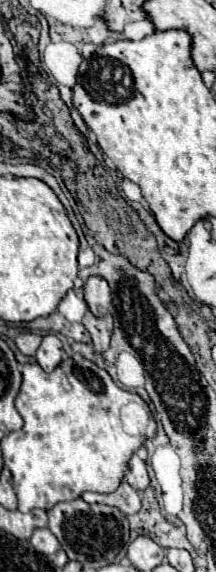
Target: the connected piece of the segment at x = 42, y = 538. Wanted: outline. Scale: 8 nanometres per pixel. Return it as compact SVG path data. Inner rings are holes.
M37 528L31 536L31 546L39 552L39 554L45 554L45 556L53 556L61 546L57 542L57 538L51 534L49 528Z

